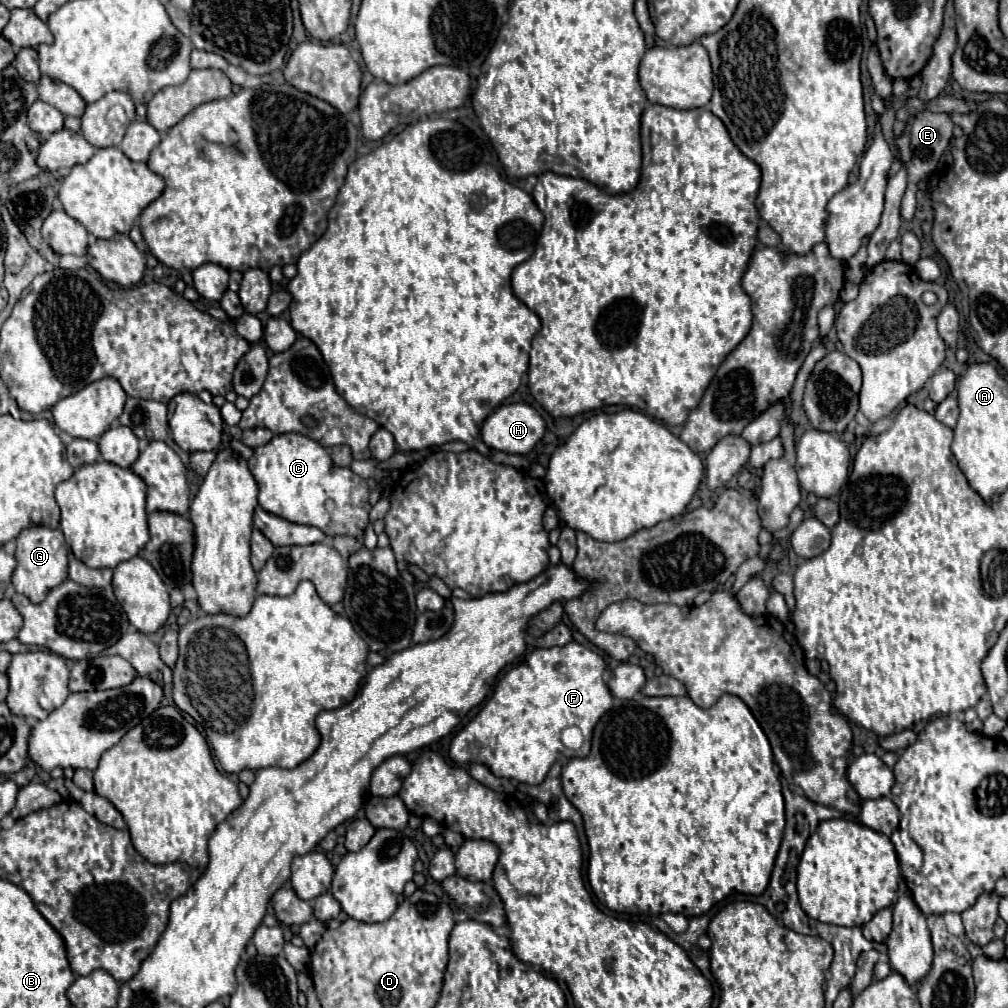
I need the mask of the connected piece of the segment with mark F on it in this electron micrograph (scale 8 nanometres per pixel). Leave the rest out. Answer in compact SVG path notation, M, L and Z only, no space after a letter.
M576 641L566 643L566 647L534 649L530 655L526 655L526 659L520 665L512 667L498 681L494 695L486 701L486 705L480 709L480 713L460 733L454 735L454 739L450 743L450 759L458 765L486 763L486 767L490 767L490 771L494 771L494 775L506 777L506 779L516 779L520 783L528 783L528 785L542 783L546 773L550 771L550 767L558 761L558 757L572 755L560 741L560 733L564 727L570 727L570 725L580 727L580 731L584 735L584 749L582 749L582 753L576 751L576 755L584 757L588 753L586 749L590 749L594 725L612 707L612 695L610 695L606 683L602 681L604 669L606 669L606 665L604 665L602 657Z

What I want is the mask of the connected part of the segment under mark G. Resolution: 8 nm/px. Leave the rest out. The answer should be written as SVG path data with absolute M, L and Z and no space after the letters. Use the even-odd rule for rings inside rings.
M32 525L24 529L18 537L18 549L16 549L16 561L18 567L12 575L12 585L16 593L26 595L32 603L42 603L48 591L58 587L68 575L68 545L64 541L64 535L60 529L48 529L44 525Z

